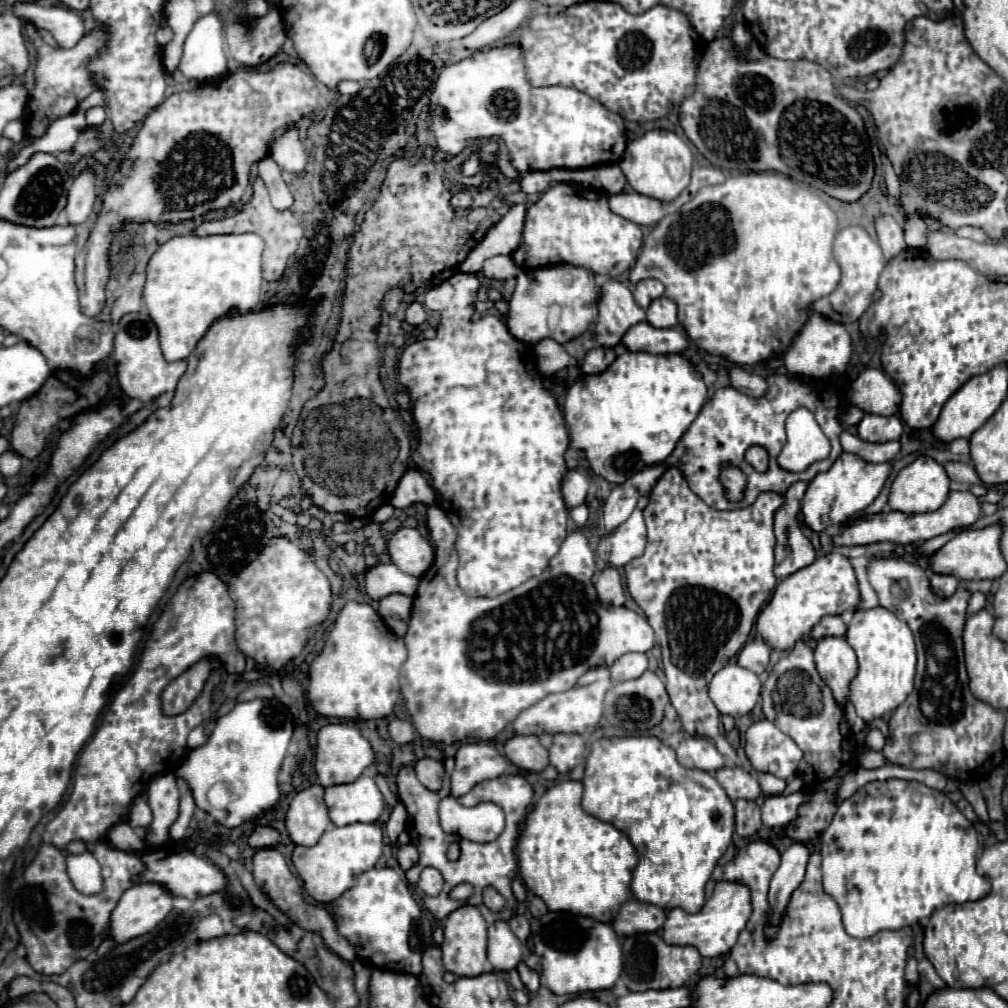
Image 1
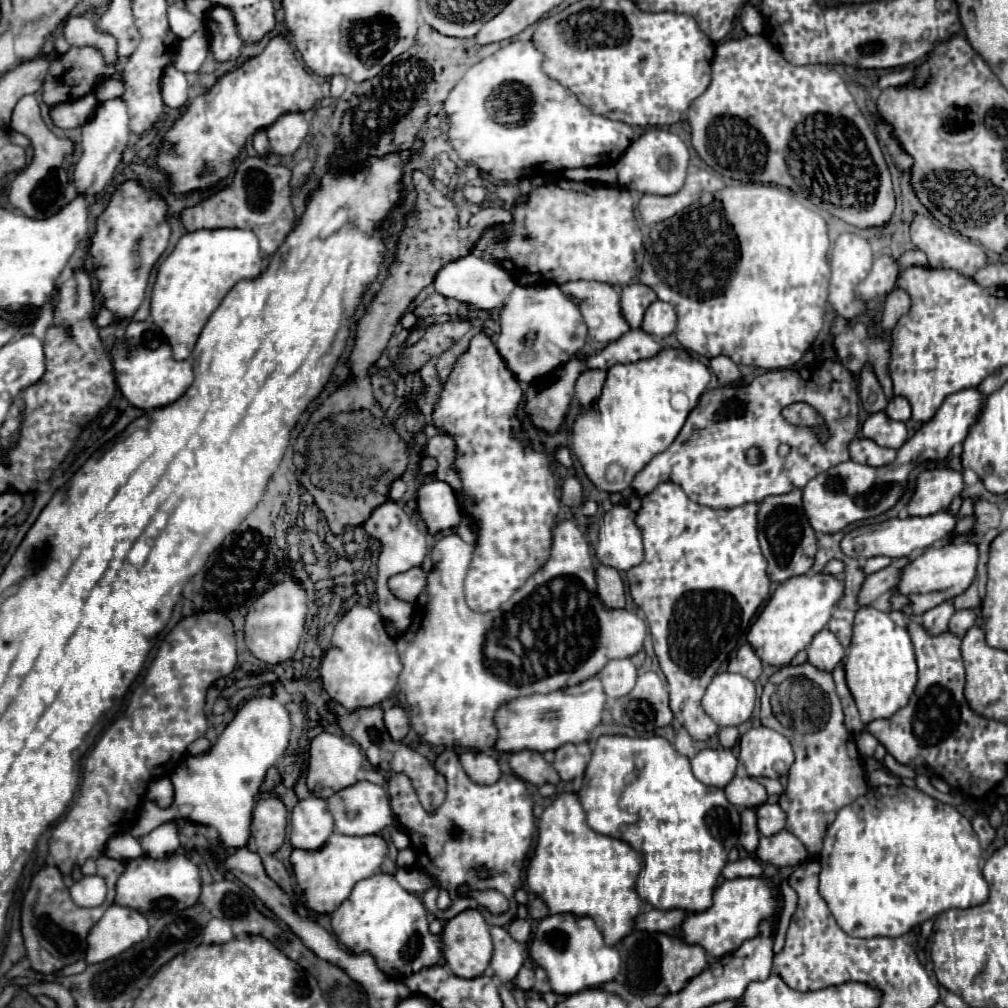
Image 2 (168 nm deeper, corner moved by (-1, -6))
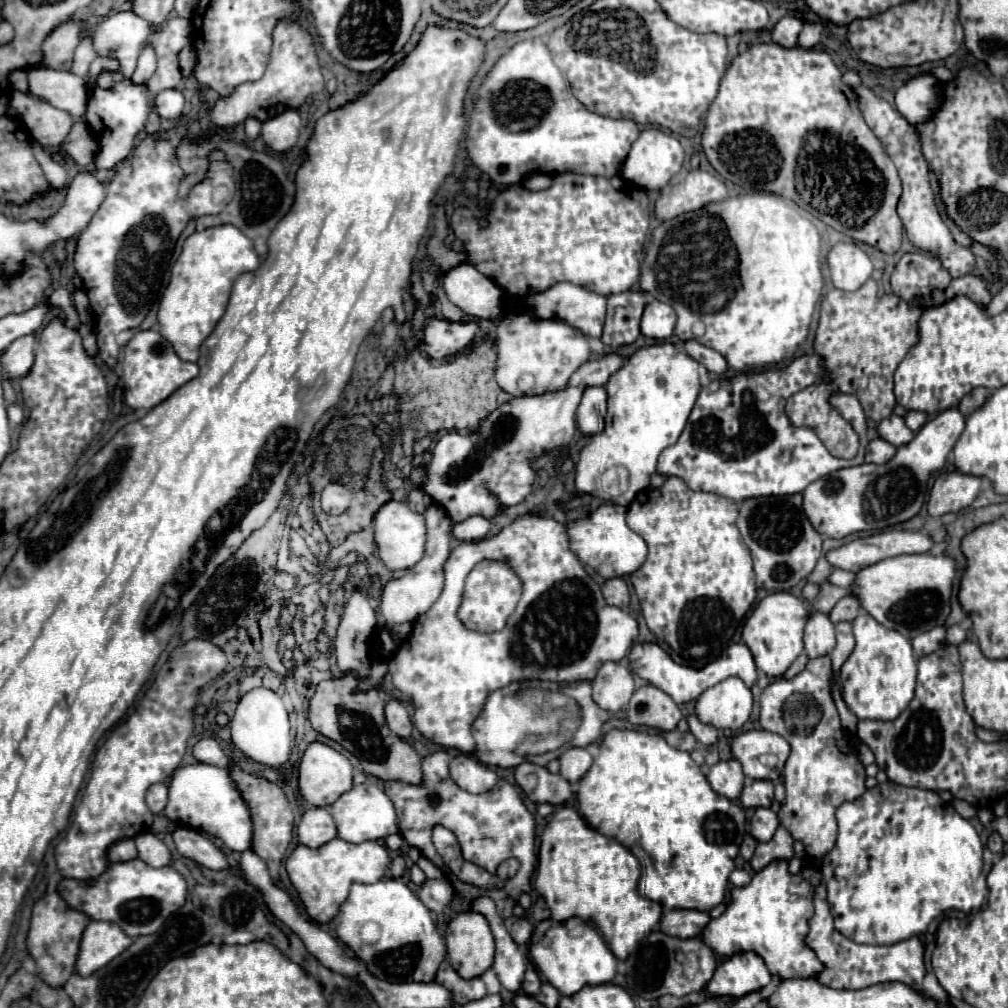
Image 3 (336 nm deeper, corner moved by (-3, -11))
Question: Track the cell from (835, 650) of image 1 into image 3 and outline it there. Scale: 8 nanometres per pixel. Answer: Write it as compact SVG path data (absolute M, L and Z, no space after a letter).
M815 612L805 626L805 652L809 658L827 656L835 650L835 626L829 616Z

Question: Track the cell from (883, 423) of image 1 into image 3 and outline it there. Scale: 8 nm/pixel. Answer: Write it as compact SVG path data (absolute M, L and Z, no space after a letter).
M891 414L889 418L885 418L885 420L879 422L877 434L879 434L879 438L883 438L883 440L889 442L889 444L893 444L895 448L899 448L899 446L911 442L913 436L915 436L915 434L905 426L903 418L901 418L901 416L895 416L895 414Z

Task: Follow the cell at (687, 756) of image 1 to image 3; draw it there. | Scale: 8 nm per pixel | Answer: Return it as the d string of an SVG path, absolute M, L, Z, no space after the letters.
M731 758L731 760L719 760L717 764L713 764L707 770L707 780L717 794L729 800L735 800L741 794L745 774L741 770L741 764Z

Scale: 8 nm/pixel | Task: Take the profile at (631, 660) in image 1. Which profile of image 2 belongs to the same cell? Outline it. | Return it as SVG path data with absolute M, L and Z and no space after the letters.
M613 659L609 661L609 665L605 665L605 669L601 669L599 679L603 683L607 697L617 699L633 689L637 679L637 669L631 663L631 659Z

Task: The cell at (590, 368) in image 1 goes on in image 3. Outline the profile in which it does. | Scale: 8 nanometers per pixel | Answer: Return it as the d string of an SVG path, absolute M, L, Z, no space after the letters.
M589 386L583 392L581 404L577 408L577 426L583 434L591 436L603 430L603 418L605 418L605 400L607 392L603 386Z

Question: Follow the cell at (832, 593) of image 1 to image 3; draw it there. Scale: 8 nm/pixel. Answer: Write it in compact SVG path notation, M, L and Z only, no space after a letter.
M773 592L765 596L743 626L743 642L749 646L755 664L767 676L779 678L803 652L803 628L815 608L793 592Z

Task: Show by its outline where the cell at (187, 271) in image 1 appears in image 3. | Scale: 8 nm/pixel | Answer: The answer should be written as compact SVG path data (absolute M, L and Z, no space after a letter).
M215 226L203 232L193 232L171 268L169 286L159 304L159 332L171 342L175 354L187 362L197 362L199 346L211 334L225 312L229 292L237 276L259 268L259 256L253 242L235 226Z

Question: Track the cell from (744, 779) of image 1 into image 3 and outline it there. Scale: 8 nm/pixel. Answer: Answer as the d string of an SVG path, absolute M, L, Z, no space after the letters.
M767 780L747 782L741 796L739 796L739 802L745 808L759 808L759 806L769 808L771 800L773 800L773 784L767 782Z

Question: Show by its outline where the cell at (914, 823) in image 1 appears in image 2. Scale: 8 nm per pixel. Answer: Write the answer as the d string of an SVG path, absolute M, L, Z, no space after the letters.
M907 785L873 787L843 807L831 823L819 853L819 893L827 901L837 925L851 937L901 937L915 925L953 907L981 905L989 887L981 872L982 847L969 823L953 805L937 801Z

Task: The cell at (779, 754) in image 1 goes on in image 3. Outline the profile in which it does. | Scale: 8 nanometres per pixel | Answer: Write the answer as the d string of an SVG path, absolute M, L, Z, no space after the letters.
M749 730L731 742L733 758L743 764L745 776L753 780L779 782L789 752L787 740L767 730Z

